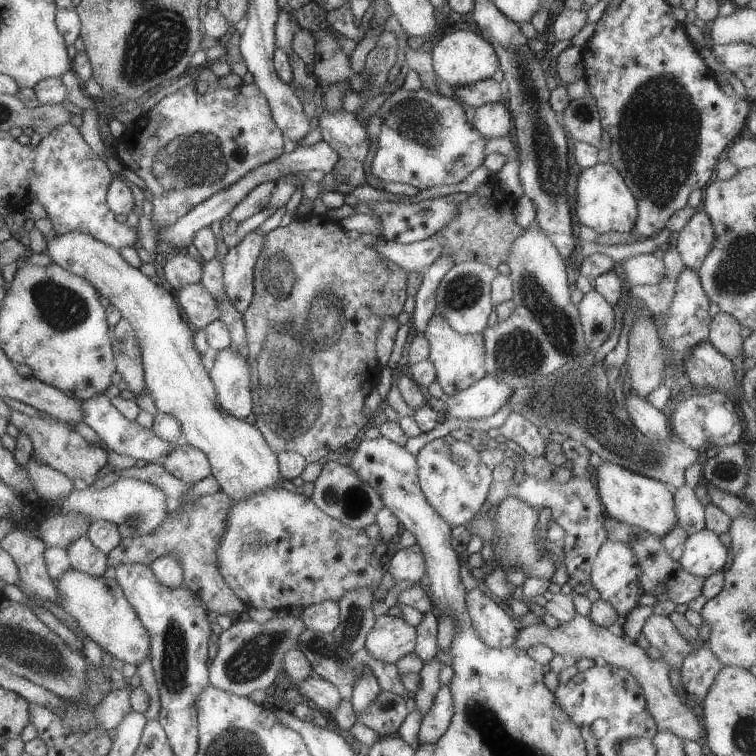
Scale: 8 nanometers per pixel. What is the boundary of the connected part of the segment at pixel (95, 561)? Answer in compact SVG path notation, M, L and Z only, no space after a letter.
M86 534L77 536L65 549L69 564L73 569L89 574L93 578L99 578L108 573L106 554L97 550Z

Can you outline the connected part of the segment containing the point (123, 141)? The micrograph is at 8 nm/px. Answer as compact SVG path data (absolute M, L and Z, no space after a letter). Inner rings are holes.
M209 67L204 69L198 68L196 69L196 73L197 76L195 76L193 80L195 80L195 82L202 80L205 84L207 84L207 90L204 94L197 94L197 92L195 92L194 84L177 88L173 94L167 94L167 96L161 98L161 100L159 100L154 107L148 109L141 114L141 116L135 118L135 120L133 120L133 122L129 125L130 127L127 134L120 136L114 147L115 158L118 164L120 164L121 167L128 169L129 172L133 172L136 176L139 176L139 178L141 178L141 180L145 183L147 190L149 190L152 194L150 222L155 230L158 229L158 226L164 227L175 224L181 216L185 216L191 208L197 206L197 204L203 202L205 199L208 199L211 194L215 194L215 192L219 192L219 190L223 190L223 188L231 186L233 182L237 182L239 178L245 176L245 174L249 171L257 168L257 166L261 166L261 164L265 164L265 162L275 160L277 156L283 153L283 141L285 138L283 134L281 134L281 130L277 128L277 125L271 118L267 99L263 96L263 94L261 94L261 92L259 92L259 90L257 90L254 83L241 83L233 88L223 88L223 86L219 86L218 77L216 77L215 74L209 70Z

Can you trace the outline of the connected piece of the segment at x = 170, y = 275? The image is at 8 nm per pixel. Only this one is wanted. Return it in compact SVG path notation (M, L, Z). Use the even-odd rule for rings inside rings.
M187 254L162 259L163 278L165 284L174 293L189 284L197 284L201 280L202 265Z

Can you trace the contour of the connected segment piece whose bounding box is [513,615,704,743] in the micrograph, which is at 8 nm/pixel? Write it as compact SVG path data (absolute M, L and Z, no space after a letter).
M575 615L569 622L560 623L557 628L549 628L540 622L518 629L513 648L525 651L526 648L533 645L547 646L554 654L558 655L570 654L576 660L590 658L595 662L610 664L612 667L627 670L639 682L643 698L645 698L645 708L647 708L649 716L653 718L659 732L667 730L681 740L702 743L704 730L701 719L690 712L690 707L680 702L679 696L673 692L673 686L669 682L669 669L665 660L662 657L657 660L649 658L645 655L643 649L624 634L616 636L607 628L597 626L589 617Z

